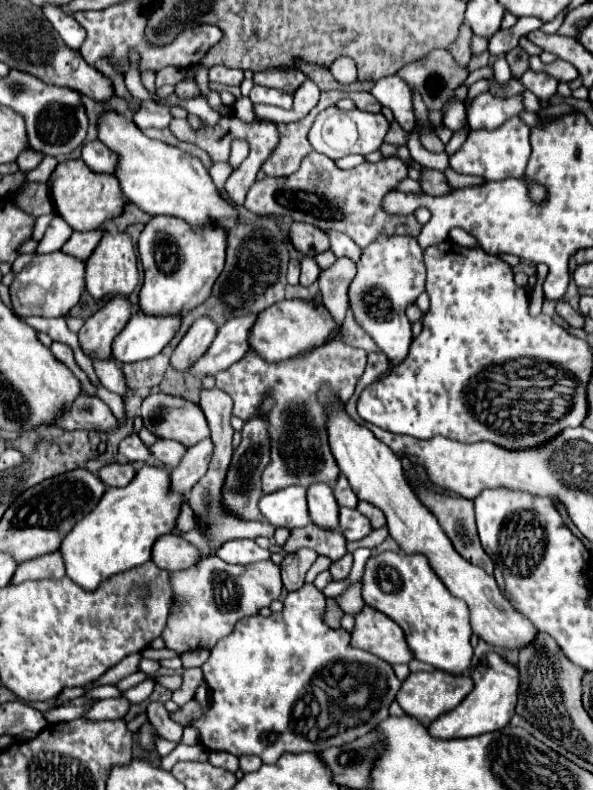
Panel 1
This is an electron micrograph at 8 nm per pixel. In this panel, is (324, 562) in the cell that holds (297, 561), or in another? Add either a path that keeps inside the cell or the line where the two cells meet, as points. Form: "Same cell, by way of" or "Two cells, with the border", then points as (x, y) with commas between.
Two cells, with the border (305, 582), (306, 574), (308, 573), (308, 570), (312, 567), (312, 564), (314, 564), (314, 562), (316, 561), (317, 555)

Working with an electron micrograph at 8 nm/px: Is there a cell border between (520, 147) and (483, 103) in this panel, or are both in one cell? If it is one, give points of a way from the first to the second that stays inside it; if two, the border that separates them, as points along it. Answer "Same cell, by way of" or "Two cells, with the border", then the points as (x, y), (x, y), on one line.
Two cells, with the border (471, 130), (495, 130), (496, 128), (500, 128), (500, 126), (504, 124), (506, 120), (509, 120), (514, 116), (519, 116)

